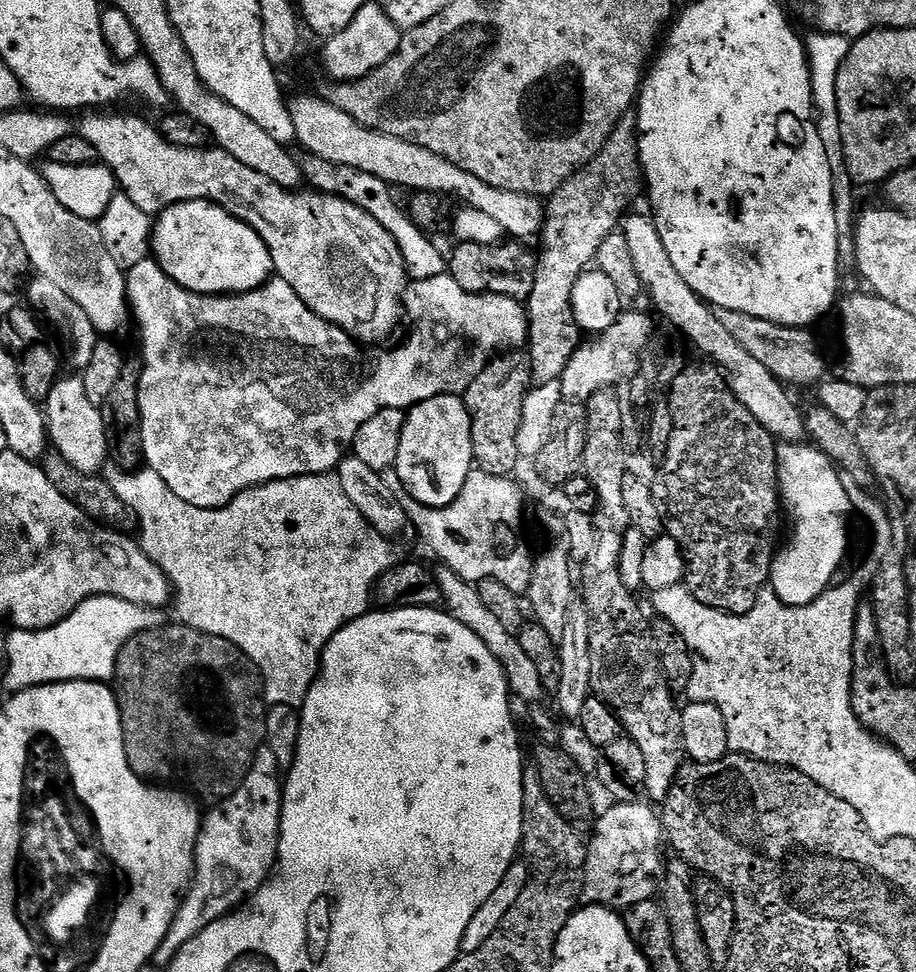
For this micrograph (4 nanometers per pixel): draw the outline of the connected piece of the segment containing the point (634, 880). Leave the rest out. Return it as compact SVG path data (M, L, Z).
M616 802L613 808L608 808L604 813L597 815L594 827L591 829L592 840L587 841L588 857L584 867L584 890L582 900L585 905L601 904L604 908L613 910L627 910L638 902L656 900L665 887L666 871L664 872L664 852L660 847L665 847L666 833L661 817L652 808L644 804L633 802Z

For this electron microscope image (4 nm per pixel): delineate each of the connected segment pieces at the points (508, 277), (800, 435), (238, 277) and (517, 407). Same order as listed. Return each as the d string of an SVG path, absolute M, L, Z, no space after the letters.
M501 242L498 244L461 244L455 245L452 256L450 252L450 274L462 290L473 292L479 296L505 296L521 302L527 301L534 290L534 274L536 273L537 253L528 249L524 242Z
M629 215L623 221L622 231L626 238L626 246L630 246L630 254L634 258L634 270L638 270L640 287L652 299L652 304L681 332L682 335L688 336L688 340L704 356L713 356L722 369L723 375L727 377L728 387L762 422L762 426L772 436L775 436L780 442L800 442L805 439L806 427L804 425L804 412L802 408L792 401L792 396L787 387L758 358L746 354L738 342L734 342L733 336L722 326L722 322L716 317L715 311L709 305L701 300L690 286L686 286L682 274L674 270L674 262L670 262L670 254L662 246L662 238L656 229L655 219L651 215L632 216Z
M187 200L159 213L152 230L151 255L178 286L203 296L252 292L274 276L272 255L260 235L208 200Z
M505 350L492 357L462 393L472 416L472 459L481 472L507 477L520 460L520 423L530 389L533 387L532 361L524 350Z

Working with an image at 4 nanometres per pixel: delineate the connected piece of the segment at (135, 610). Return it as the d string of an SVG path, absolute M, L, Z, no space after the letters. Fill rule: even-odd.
M91 596L86 602L82 602L70 613L62 622L58 622L49 628L43 628L37 632L25 632L23 630L12 630L8 632L8 666L3 669L4 684L9 688L9 693L25 692L27 688L37 688L43 684L63 684L65 680L94 680L97 682L108 682L116 675L116 663L120 657L120 651L130 642L130 638L140 635L141 632L148 631L149 628L159 628L165 623L166 617L163 611L155 608L143 608L134 602L126 602L117 596Z

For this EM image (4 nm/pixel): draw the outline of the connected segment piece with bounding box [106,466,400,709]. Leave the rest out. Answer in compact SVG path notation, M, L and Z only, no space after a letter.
M112 466L107 469L106 479L108 485L114 490L114 494L118 494L125 509L131 515L133 513L138 520L140 549L168 575L168 583L172 585L174 593L174 608L176 604L176 612L180 615L177 616L179 623L186 624L189 628L196 628L199 632L205 632L208 636L220 637L232 645L238 646L241 653L251 663L253 660L260 667L260 672L264 675L264 696L272 706L295 709L297 706L303 705L305 698L308 697L308 692L312 689L312 684L316 681L320 670L320 659L330 638L349 622L369 611L372 604L372 589L375 587L376 581L379 580L382 573L395 567L400 560L398 548L394 545L396 543L381 535L380 532L372 531L358 510L354 508L350 498L346 497L340 475L336 472L295 476L292 479L278 479L272 483L260 484L258 487L240 492L230 503L218 509L192 506L190 503L183 502L182 498L174 494L166 482L163 482L162 478L149 468L124 471L117 466Z

